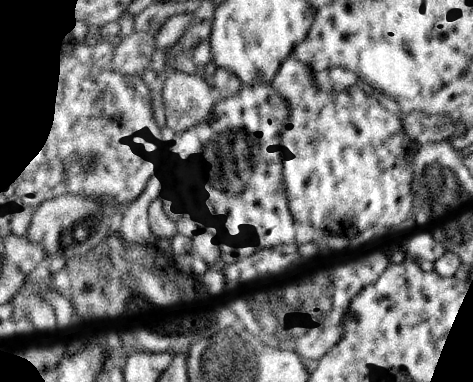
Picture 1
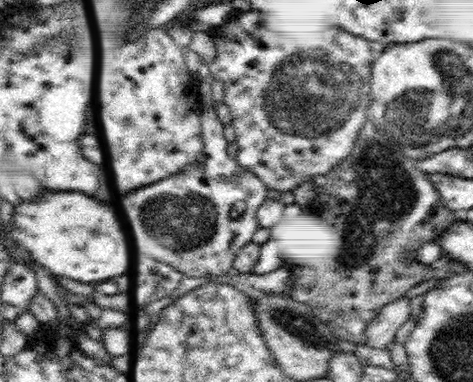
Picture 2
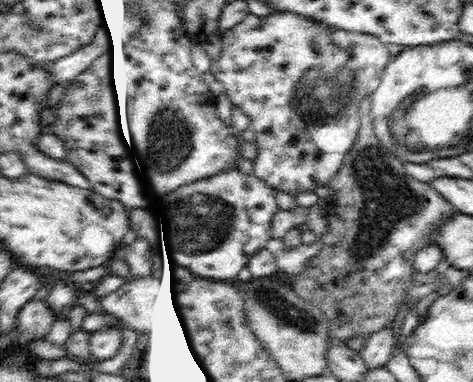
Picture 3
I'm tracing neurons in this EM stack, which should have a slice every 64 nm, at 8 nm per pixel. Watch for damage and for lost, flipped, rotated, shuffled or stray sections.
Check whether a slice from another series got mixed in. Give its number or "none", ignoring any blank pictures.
none

